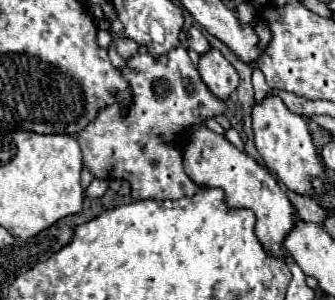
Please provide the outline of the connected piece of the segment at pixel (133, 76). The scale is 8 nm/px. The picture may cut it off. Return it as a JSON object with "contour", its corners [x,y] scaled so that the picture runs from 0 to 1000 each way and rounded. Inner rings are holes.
{"contour":[[[522,157],[481,190],[451,190],[451,177],[409,177],[373,203],[361,250],[385,277],[391,350],[379,350],[379,377],[367,377],[355,343],[319,350],[319,363],[296,363],[296,390],[284,390],[272,417],[248,423],[248,443],[224,443],[224,463],[248,503],[248,557],[260,557],[272,583],[296,597],[373,597],[391,623],[397,663],[493,670],[600,643],[606,623],[582,617],[546,563],[546,510],[522,497],[522,457],[546,457],[546,430],[570,430],[570,417],[612,417],[618,397],[666,383],[678,370],[678,343],[624,303],[552,157]]]}

